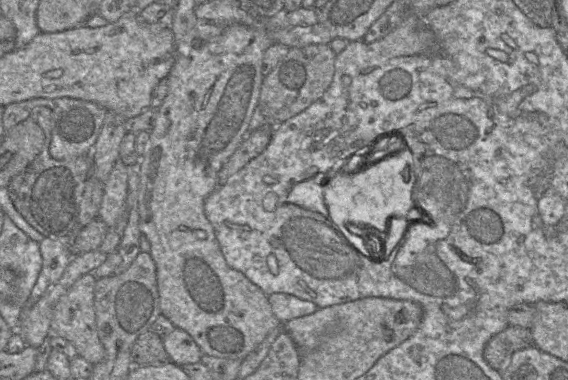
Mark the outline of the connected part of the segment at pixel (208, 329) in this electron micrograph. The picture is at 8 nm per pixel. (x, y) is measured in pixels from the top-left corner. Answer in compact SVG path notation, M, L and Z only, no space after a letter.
M231 24L224 31L210 41L201 43L194 47L189 54L179 54L176 50L175 62L167 76L169 84L168 93L161 105L156 109L156 120L153 129L150 131L148 147L137 164L139 176L138 185L138 227L150 243L150 255L156 265L156 280L159 294L159 306L161 315L165 316L176 328L187 332L199 346L203 354L225 358L243 360L266 338L266 336L280 326L282 323L273 314L268 296L243 273L231 268L218 244L214 229L207 219L204 211L205 199L218 186L218 173L231 155L238 148L246 135L252 130L254 113L259 103L259 96L263 81L262 58L263 54L273 41L267 34L265 28L252 28L242 24Z

